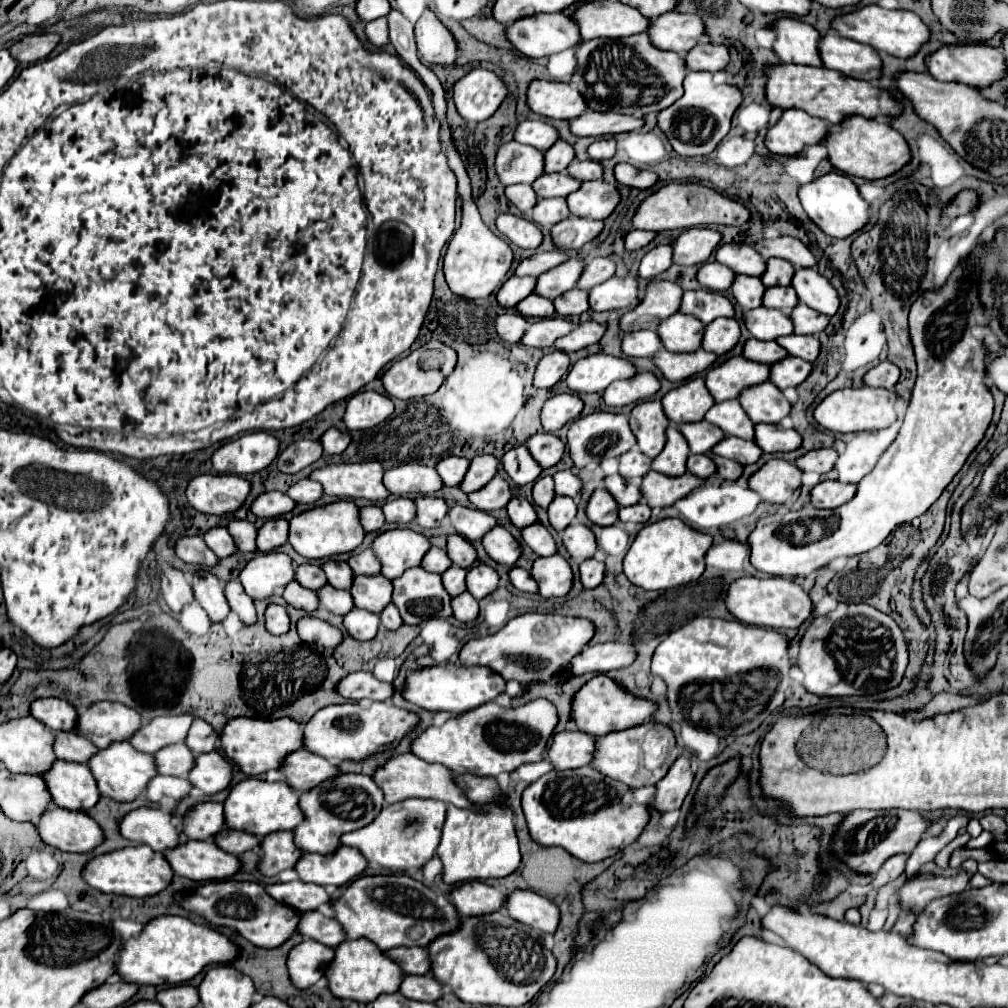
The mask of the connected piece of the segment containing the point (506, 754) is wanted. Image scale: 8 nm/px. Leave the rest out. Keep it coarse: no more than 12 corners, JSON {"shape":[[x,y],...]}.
{"shape":[[487,702],[429,726],[411,754],[499,776],[543,760],[557,710]]}

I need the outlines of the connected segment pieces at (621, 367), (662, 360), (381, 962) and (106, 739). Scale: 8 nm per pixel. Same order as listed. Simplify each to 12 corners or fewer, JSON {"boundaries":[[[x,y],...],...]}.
{"boundaries":[[[591,354],[565,382],[575,394],[603,392],[631,378],[625,358]],[[669,352],[653,364],[671,380],[687,380],[715,362],[713,352]],[[367,938],[343,940],[325,978],[367,1004],[397,992],[403,972]],[[103,700],[79,714],[75,730],[97,748],[129,740],[141,718]]]}

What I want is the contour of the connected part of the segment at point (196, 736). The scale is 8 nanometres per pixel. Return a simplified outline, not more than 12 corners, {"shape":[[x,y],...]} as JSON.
{"shape":[[195,718],[185,738],[193,754],[215,750],[219,734]]}

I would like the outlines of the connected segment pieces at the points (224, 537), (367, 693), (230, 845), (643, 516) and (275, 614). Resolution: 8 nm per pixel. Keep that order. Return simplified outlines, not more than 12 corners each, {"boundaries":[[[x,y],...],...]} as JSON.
{"boundaries":[[[225,526],[209,528],[203,540],[219,558],[237,552]],[[353,672],[335,690],[351,702],[363,698],[385,702],[391,682],[371,672]],[[221,828],[211,838],[221,850],[241,854],[259,846],[259,838]],[[645,502],[619,508],[621,522],[645,524],[651,508]],[[279,604],[265,608],[265,628],[271,634],[289,630],[287,610]]]}

